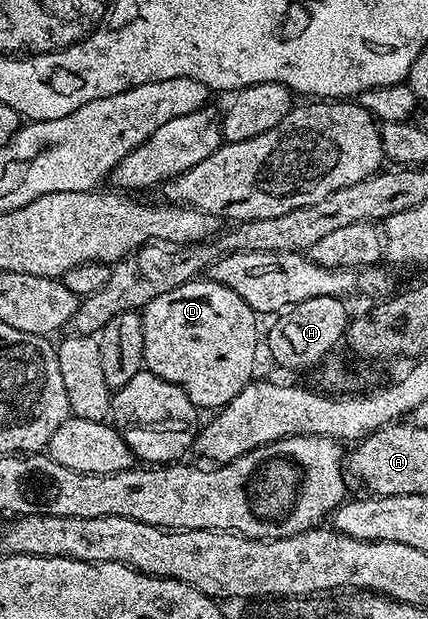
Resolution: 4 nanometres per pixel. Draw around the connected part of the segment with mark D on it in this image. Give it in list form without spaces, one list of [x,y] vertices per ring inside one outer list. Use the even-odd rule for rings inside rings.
[[[197,277],[188,283],[178,285],[178,289],[170,289],[170,293],[162,293],[162,297],[154,297],[154,301],[150,301],[142,308],[140,319],[142,341],[144,342],[143,366],[150,373],[162,377],[162,381],[170,381],[174,385],[178,385],[184,390],[186,397],[190,397],[190,401],[197,409],[225,407],[230,400],[238,397],[238,393],[242,393],[246,384],[253,382],[252,370],[256,367],[256,322],[258,322],[258,316],[255,311],[250,309],[250,305],[246,305],[246,301],[242,301],[242,297],[238,297],[238,293],[234,293],[234,289],[226,289],[226,285],[218,285],[207,277]]]

